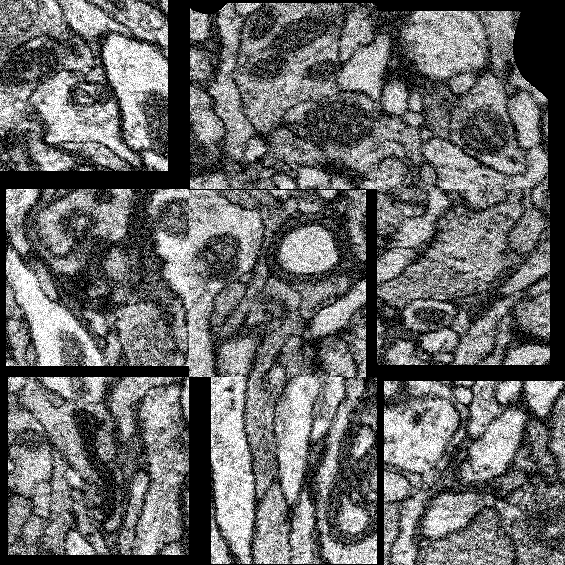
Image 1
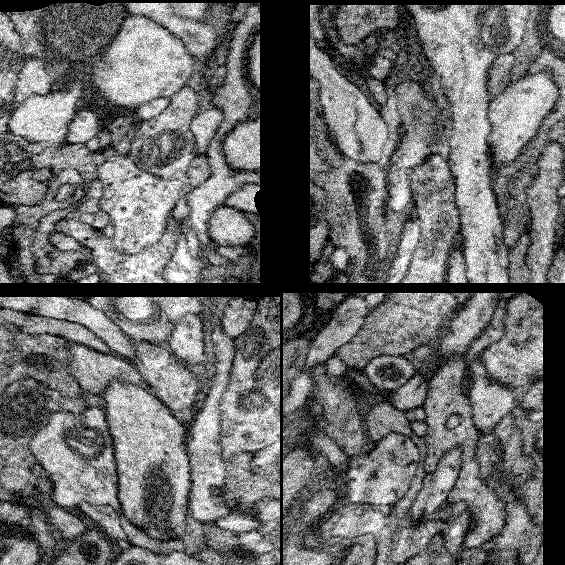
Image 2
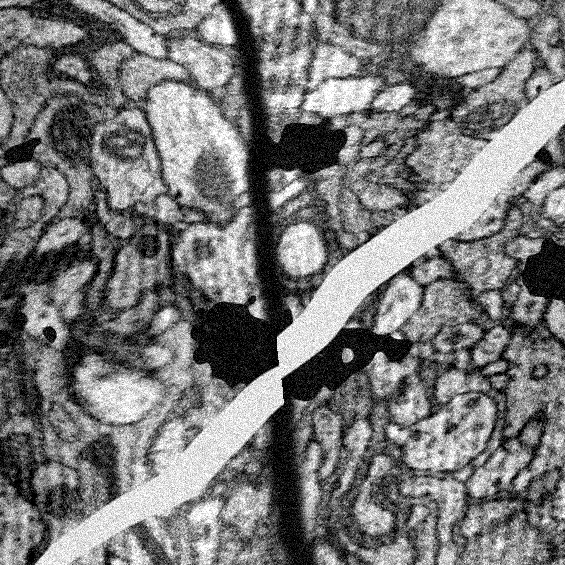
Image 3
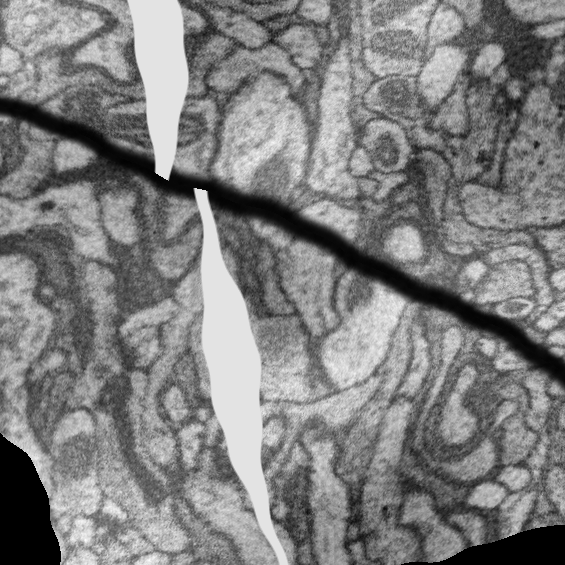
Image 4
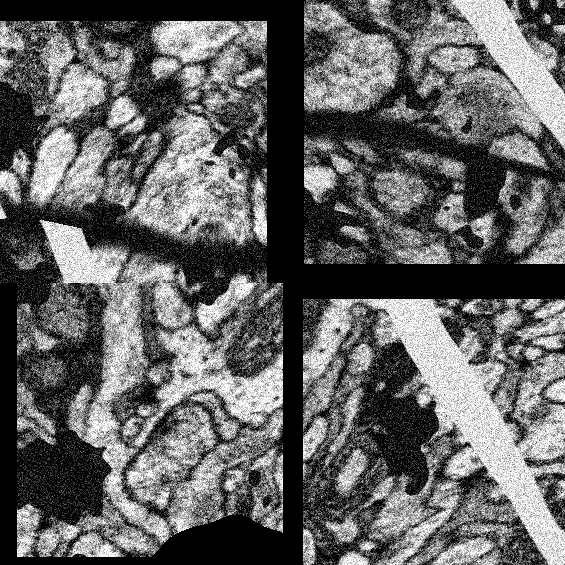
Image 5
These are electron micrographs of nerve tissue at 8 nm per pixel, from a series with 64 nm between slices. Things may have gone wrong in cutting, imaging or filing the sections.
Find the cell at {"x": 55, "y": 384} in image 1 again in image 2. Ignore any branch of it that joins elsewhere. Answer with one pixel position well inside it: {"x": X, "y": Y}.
{"x": 356, "y": 128}

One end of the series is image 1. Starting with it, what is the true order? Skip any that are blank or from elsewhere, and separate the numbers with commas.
1, 2, 3, 4, 5

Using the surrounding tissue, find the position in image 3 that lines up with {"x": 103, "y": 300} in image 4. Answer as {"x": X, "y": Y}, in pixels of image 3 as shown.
{"x": 47, "y": 369}

